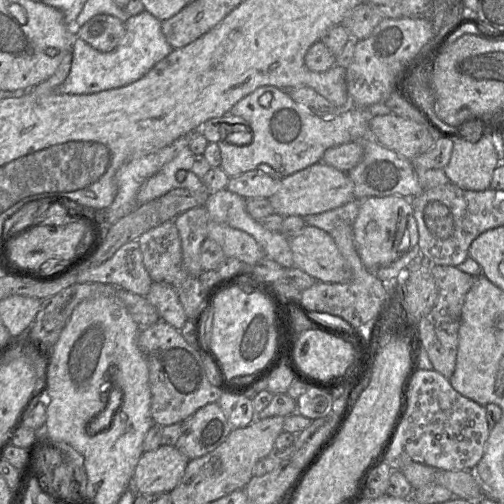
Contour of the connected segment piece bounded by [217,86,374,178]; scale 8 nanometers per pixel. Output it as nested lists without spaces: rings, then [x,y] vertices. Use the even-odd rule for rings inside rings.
[[[261,86],[252,93],[239,100],[232,108],[231,115],[241,117],[245,120],[245,126],[240,126],[251,130],[251,141],[245,145],[235,145],[220,140],[217,142],[221,152],[220,168],[231,178],[242,173],[254,170],[260,164],[267,164],[283,177],[289,176],[303,170],[312,164],[322,161],[324,152],[331,147],[346,144],[360,140],[369,134],[369,121],[372,117],[367,109],[360,109],[350,103],[347,107],[331,117],[319,117],[311,113],[307,108],[295,102],[287,90],[275,86]],[[265,92],[272,94],[270,105],[264,107],[260,104],[259,99]]]

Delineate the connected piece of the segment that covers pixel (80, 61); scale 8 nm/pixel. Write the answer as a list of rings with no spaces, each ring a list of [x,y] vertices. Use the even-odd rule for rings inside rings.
[[[144,10],[135,16],[130,16],[124,24],[126,28],[125,36],[117,48],[111,52],[97,51],[84,40],[78,37],[74,38],[71,69],[66,80],[57,88],[58,93],[73,95],[94,94],[127,86],[144,77],[156,63],[164,59],[173,51],[173,47],[168,43],[162,32],[162,21],[154,17],[148,11]]]

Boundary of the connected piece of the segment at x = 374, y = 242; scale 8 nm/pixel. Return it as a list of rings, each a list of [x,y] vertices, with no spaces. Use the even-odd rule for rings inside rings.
[[[371,196],[361,200],[357,218],[352,225],[352,232],[356,251],[363,265],[369,270],[389,266],[413,247],[418,247],[419,233],[413,208],[410,199],[401,196]]]

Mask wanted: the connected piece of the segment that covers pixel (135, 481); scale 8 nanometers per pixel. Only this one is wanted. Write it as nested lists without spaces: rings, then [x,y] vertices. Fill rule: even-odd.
[[[160,445],[155,450],[143,452],[131,479],[131,489],[143,495],[169,493],[182,479],[188,462],[189,459],[172,445]]]

